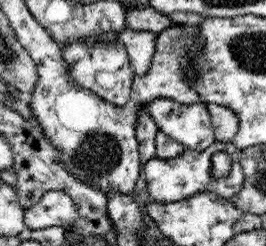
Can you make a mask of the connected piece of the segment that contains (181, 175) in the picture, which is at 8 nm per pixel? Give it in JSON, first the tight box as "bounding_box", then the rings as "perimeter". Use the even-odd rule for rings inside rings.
{"bounding_box":[143,142,243,204],"perimeter":[[[213,142],[201,152],[193,149],[185,149],[179,156],[162,159],[157,156],[145,161],[143,174],[149,193],[149,198],[158,204],[173,204],[179,200],[185,200],[188,196],[193,196],[196,192],[213,191],[225,199],[235,196],[241,186],[243,186],[243,169],[240,163],[241,149],[237,148],[232,142]],[[216,152],[229,153],[231,157],[231,172],[225,178],[216,178],[210,172],[212,154]]]}

